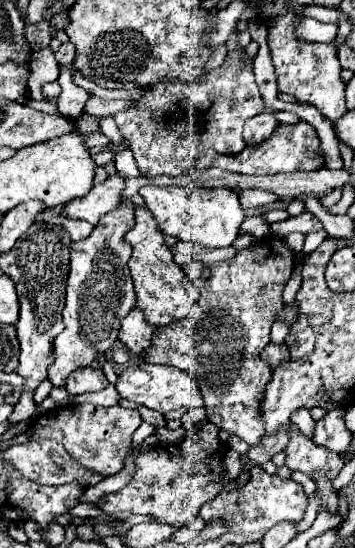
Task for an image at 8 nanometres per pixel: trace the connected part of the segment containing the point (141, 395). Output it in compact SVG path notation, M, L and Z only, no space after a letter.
M130 362L128 368L120 374L120 378L116 382L116 390L120 392L122 398L138 402L150 410L158 410L160 414L166 414L176 408L194 410L194 408L204 406L202 394L198 390L198 386L194 384L194 380L186 372L176 370L174 366L168 368L168 366L148 364L148 362Z

